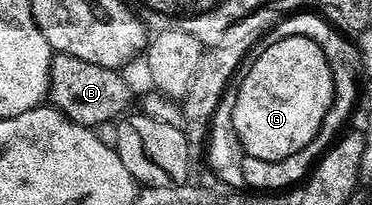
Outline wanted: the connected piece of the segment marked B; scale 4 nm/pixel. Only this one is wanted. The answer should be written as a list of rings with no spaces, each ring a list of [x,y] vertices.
[[[54,52],[53,58],[49,60],[48,100],[54,109],[67,114],[72,121],[80,125],[96,127],[105,122],[116,122],[130,108],[130,106],[128,107],[129,85],[120,77],[121,75],[118,70],[87,63],[87,59],[79,59],[70,53]]]

